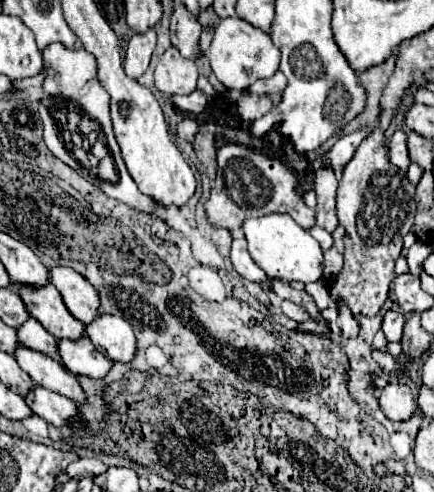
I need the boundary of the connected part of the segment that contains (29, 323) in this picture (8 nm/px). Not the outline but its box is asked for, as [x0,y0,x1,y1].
[17,317,57,359]

